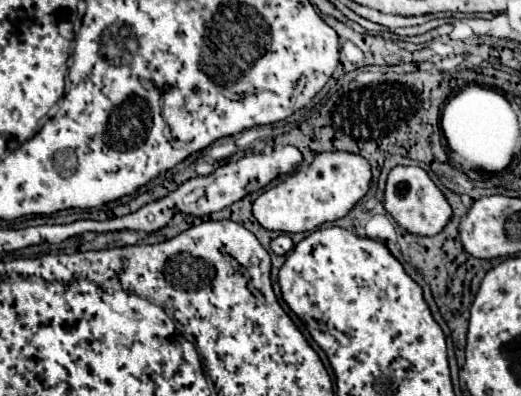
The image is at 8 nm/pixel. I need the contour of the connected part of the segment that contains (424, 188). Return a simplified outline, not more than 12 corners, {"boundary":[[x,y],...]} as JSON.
{"boundary":[[420,166],[388,174],[384,208],[412,234],[434,236],[452,206]]}

